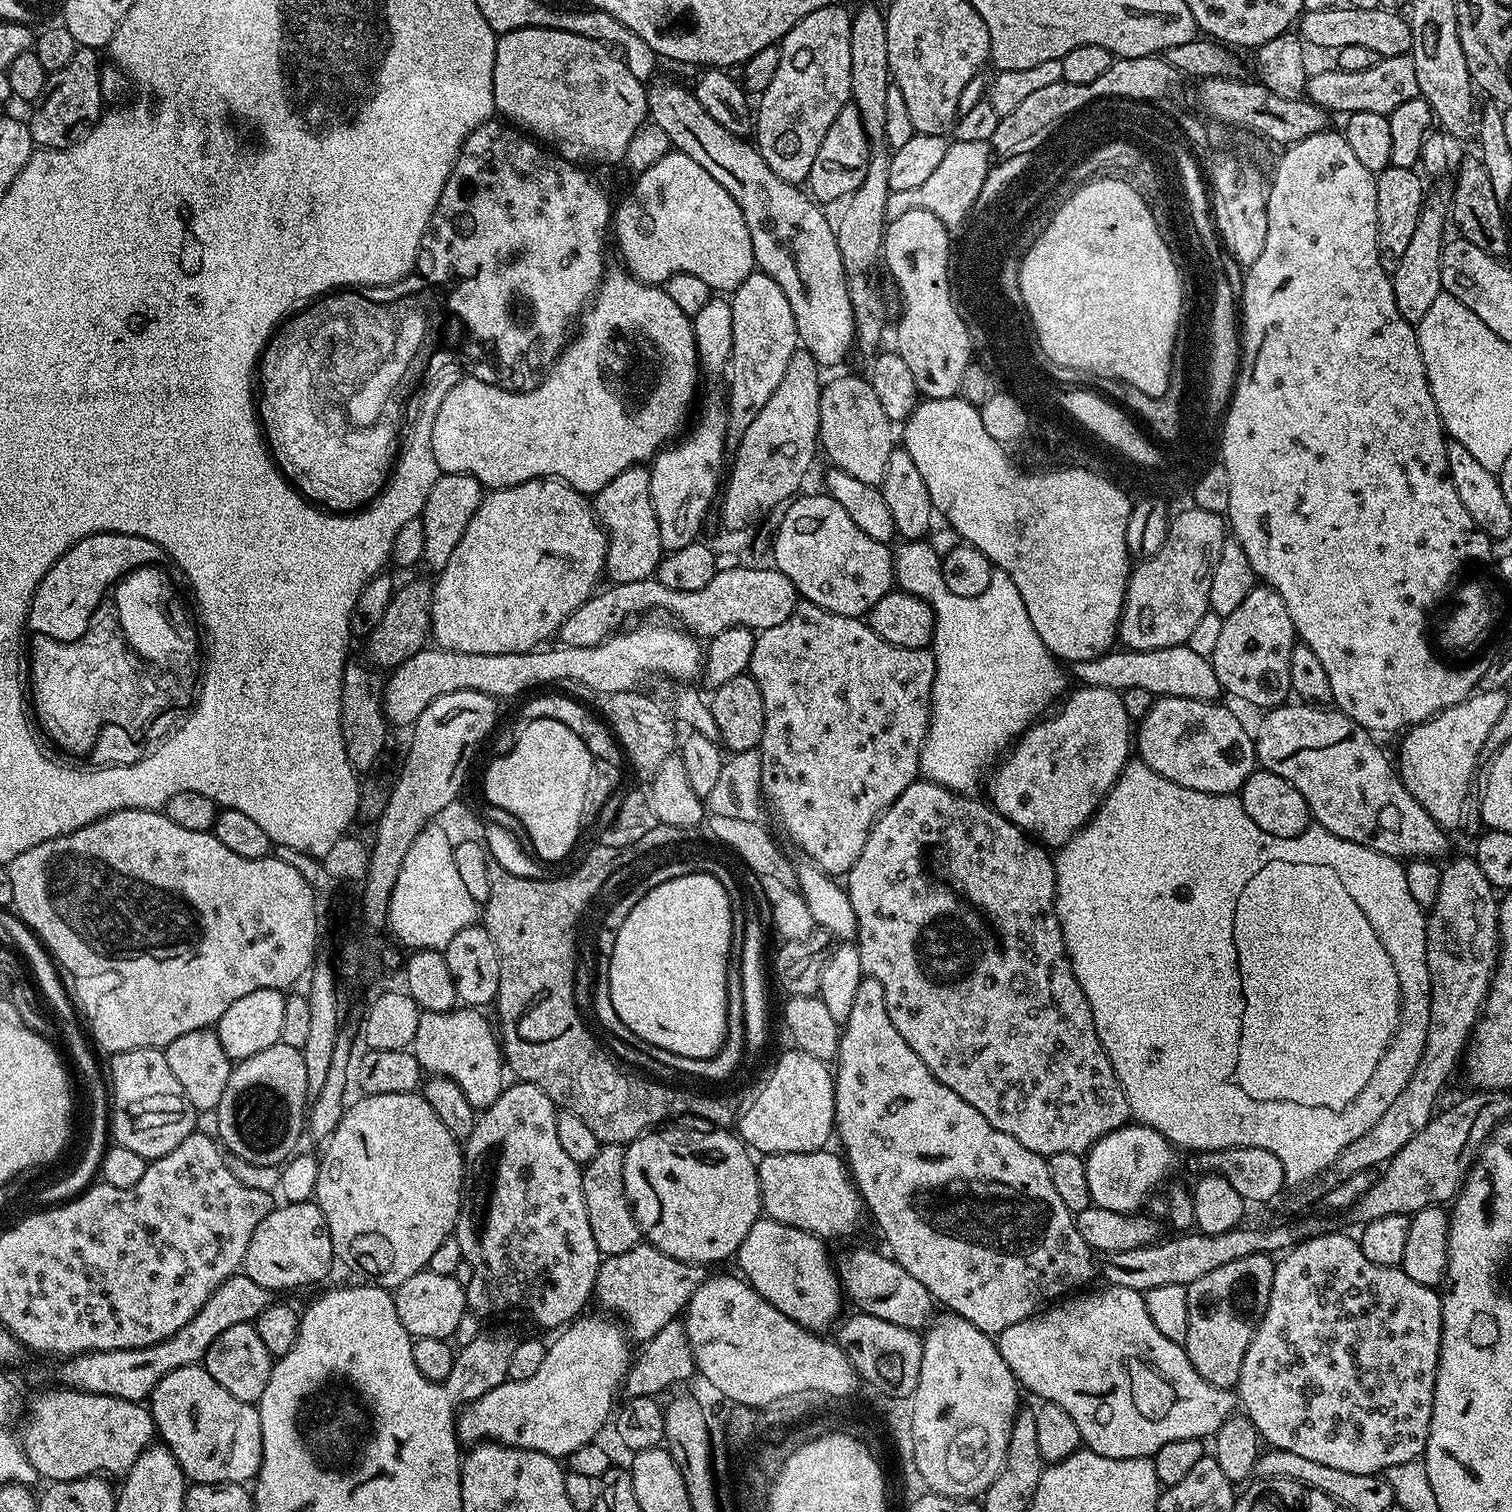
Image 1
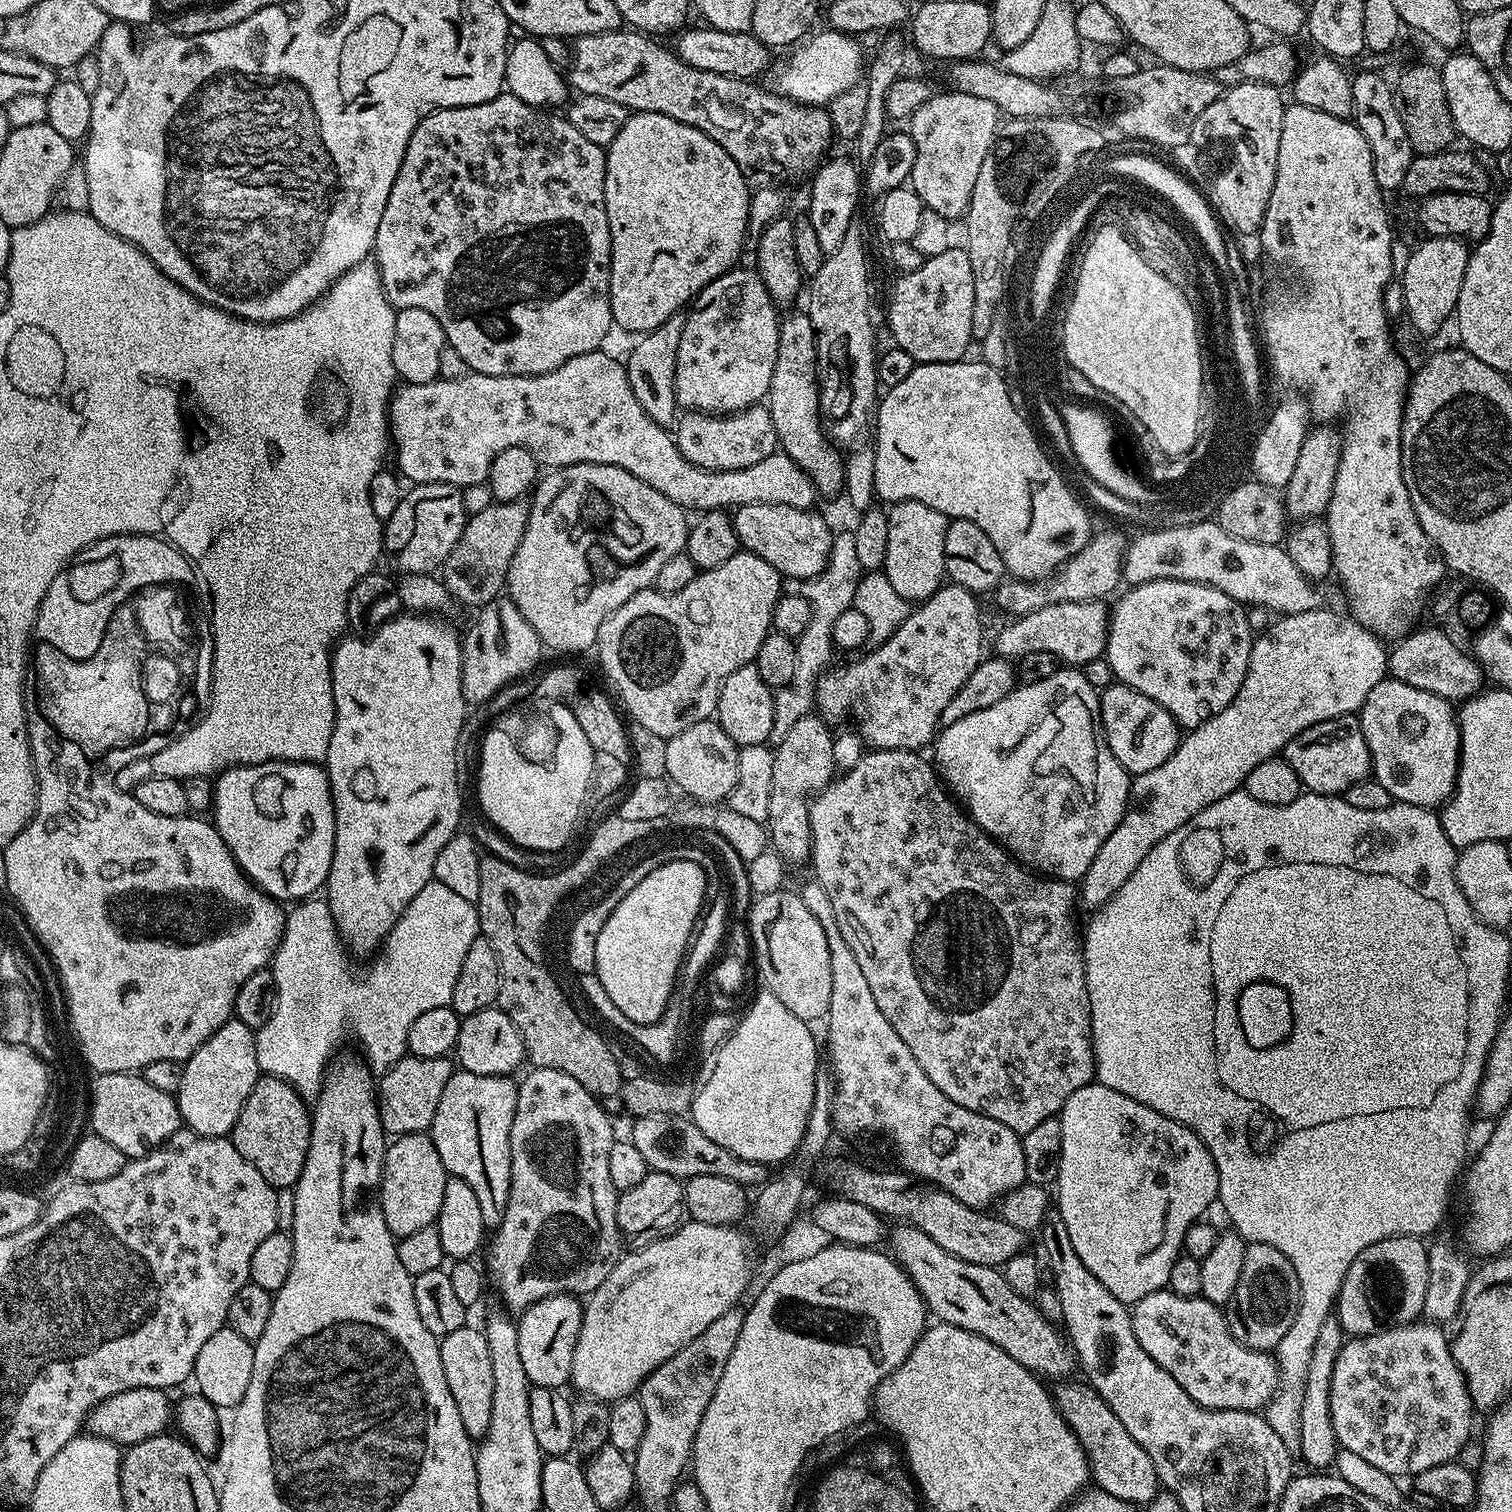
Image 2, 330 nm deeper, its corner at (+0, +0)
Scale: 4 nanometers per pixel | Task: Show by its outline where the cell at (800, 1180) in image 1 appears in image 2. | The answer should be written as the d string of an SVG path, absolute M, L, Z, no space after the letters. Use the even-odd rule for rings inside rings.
M897 1223L893 1228L896 1229L893 1232L891 1229L890 1232L890 1240L892 1236L891 1255L914 1282L918 1294L924 1300L925 1309L931 1315L933 1312L939 1323L970 1330L970 1334L978 1334L994 1342L994 1346L998 1346L998 1350L1006 1350L1006 1354L1010 1354L1014 1362L1026 1366L1037 1376L1047 1378L1049 1381L1050 1379L1052 1382L1063 1381L1073 1375L1072 1371L1077 1371L1076 1353L1062 1335L1061 1329L1048 1322L1029 1297L1019 1296L1017 1292L1010 1290L1010 1282L1006 1282L1003 1271L990 1266L974 1266L970 1262L962 1262L962 1258L954 1258L954 1254L942 1250L942 1246L938 1246L938 1242L930 1238L930 1234L922 1234L922 1230L918 1230L912 1224Z

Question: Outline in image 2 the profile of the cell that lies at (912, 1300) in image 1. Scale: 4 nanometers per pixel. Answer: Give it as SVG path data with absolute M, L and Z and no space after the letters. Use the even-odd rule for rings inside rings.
M1068 1378L1057 1383L1051 1389L1053 1400L1064 1421L1074 1430L1078 1442L1088 1459L1090 1480L1095 1487L1106 1494L1114 1494L1114 1498L1122 1498L1137 1506L1149 1504L1161 1491L1162 1485L1154 1470L1154 1462L1150 1462L1150 1454L1130 1438L1126 1426L1118 1419L1118 1414L1106 1406L1106 1402L1093 1390L1087 1382L1075 1384L1075 1379Z

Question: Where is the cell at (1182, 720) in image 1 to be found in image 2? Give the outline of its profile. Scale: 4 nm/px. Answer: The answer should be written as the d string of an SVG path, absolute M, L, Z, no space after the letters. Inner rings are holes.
M1114 683L1106 691L1099 693L1100 726L1104 740L1110 746L1114 758L1130 774L1139 774L1146 770L1154 770L1154 766L1162 766L1170 754L1180 745L1182 729L1171 714L1154 698L1146 698L1146 694L1138 694L1130 686Z

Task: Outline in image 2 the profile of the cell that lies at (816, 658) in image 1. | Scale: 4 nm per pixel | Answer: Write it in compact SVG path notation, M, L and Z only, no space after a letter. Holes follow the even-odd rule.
M948 582L923 601L917 610L909 611L908 617L894 630L889 640L881 640L873 652L865 651L861 660L845 668L833 667L825 671L816 683L814 708L825 721L840 720L853 708L860 718L858 735L869 749L875 750L924 750L933 743L941 727L942 710L950 698L962 690L962 682L974 674L984 652L984 624L980 621L980 604L977 597L962 586Z

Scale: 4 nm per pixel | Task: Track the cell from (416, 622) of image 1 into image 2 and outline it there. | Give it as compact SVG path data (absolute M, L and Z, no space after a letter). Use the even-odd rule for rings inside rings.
M527 499L505 504L491 502L484 510L469 515L468 523L442 569L443 575L448 575L446 592L451 599L453 596L464 604L483 606L505 591L514 550L518 550L522 534L526 534L528 505Z

